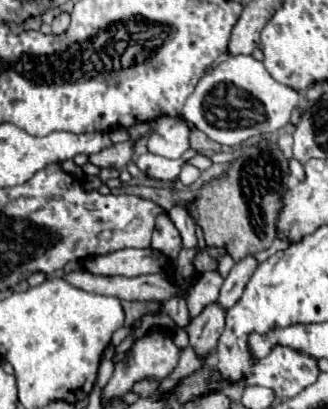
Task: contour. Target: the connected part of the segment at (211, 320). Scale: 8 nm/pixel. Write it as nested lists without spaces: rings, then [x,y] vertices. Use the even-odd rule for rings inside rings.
[[[210,304],[184,328],[198,358],[206,358],[216,348],[216,342],[224,330],[224,314],[226,312],[218,304]]]

